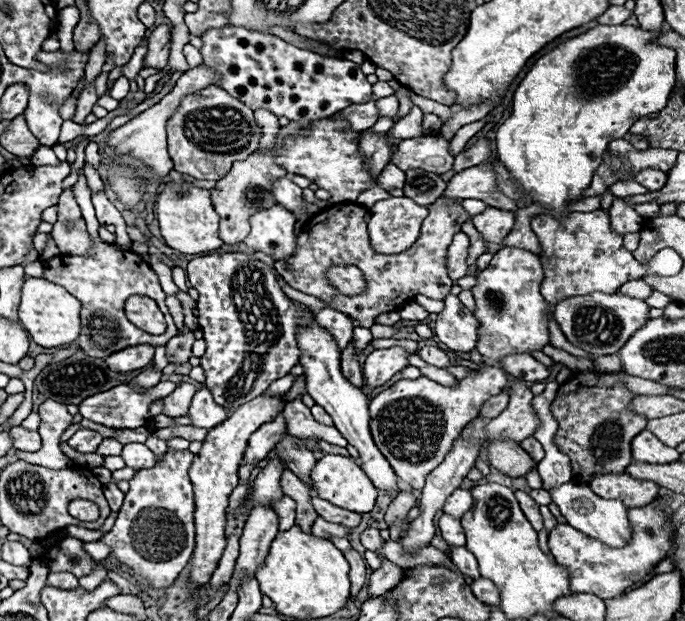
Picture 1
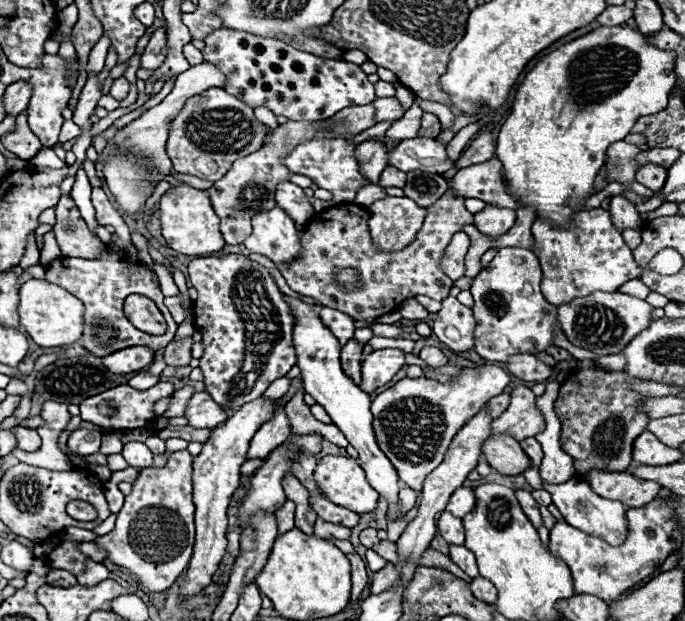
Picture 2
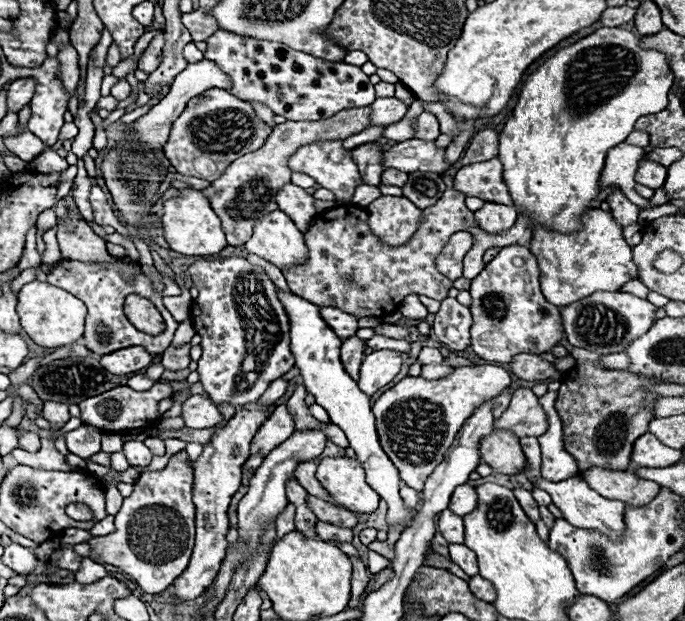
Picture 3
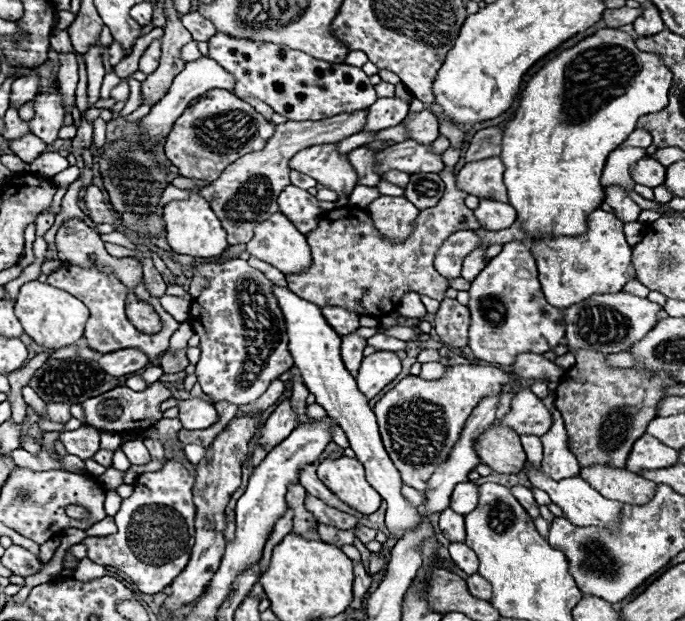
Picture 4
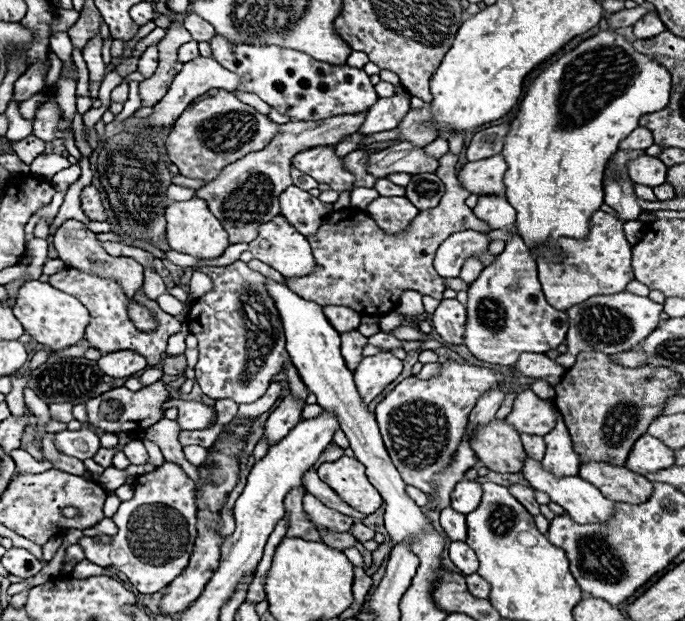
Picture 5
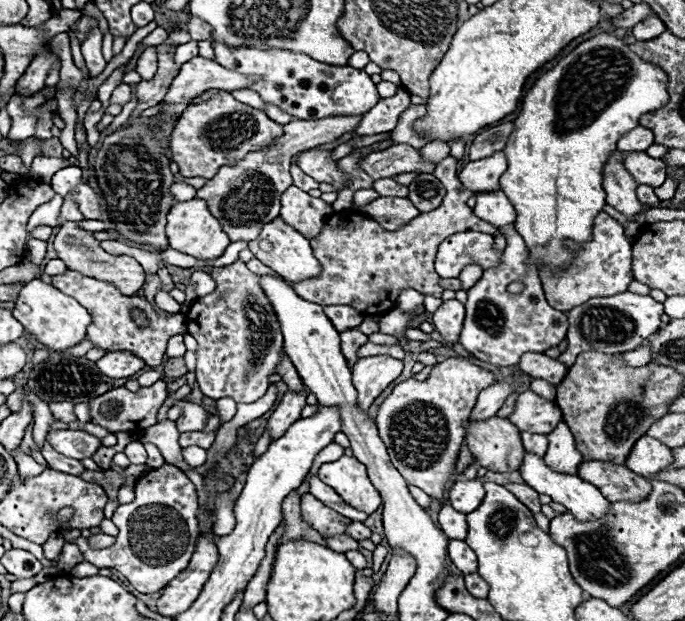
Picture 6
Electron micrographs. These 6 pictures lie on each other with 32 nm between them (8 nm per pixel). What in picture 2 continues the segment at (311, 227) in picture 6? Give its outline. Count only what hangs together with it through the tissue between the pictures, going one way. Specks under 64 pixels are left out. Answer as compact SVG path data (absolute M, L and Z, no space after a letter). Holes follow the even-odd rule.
M284 180L284 182L278 184L276 202L278 202L278 206L282 206L294 218L294 222L300 230L306 228L306 224L310 222L310 216L314 216L312 204L308 202L306 194L302 192L300 186L292 184L290 180Z

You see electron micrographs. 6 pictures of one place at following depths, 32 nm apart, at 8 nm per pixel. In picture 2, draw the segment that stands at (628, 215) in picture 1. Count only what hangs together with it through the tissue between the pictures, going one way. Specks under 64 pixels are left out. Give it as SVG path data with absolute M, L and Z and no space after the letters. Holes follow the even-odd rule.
M612 196L610 202L610 216L614 226L624 232L624 230L632 230L632 228L640 228L640 214L636 212L634 204L630 200L626 200L624 196Z

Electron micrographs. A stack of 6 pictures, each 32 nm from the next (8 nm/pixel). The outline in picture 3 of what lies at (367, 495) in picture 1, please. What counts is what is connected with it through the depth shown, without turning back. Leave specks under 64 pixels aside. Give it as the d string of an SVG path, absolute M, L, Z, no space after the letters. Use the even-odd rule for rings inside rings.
M322 458L316 470L316 478L322 488L334 498L334 502L352 512L370 514L378 508L380 496L368 486L364 470L354 458Z

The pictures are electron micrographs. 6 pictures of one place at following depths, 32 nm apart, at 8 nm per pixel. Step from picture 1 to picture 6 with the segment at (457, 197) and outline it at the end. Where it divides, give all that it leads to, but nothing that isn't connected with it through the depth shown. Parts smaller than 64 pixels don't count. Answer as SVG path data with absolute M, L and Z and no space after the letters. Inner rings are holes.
M496 152L488 158L464 164L458 178L474 194L498 192L498 190L502 190L502 186L500 186L502 172L506 172L506 156L504 156L504 152Z

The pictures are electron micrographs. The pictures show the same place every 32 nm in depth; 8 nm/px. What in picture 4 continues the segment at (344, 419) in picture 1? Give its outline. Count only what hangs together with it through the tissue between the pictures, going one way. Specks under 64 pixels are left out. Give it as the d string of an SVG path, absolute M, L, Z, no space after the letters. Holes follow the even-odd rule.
M274 286L274 296L278 298L278 304L286 318L288 328L288 348L294 356L294 366L300 370L304 378L304 386L310 394L316 396L316 404L320 404L328 416L346 432L350 440L350 448L356 452L356 458L366 468L366 480L368 484L386 500L386 526L392 534L398 538L408 532L410 528L416 528L420 524L420 512L416 506L410 506L406 498L400 494L402 480L398 476L398 470L394 468L392 460L386 456L386 450L382 448L382 440L378 434L374 412L368 406L366 396L358 390L356 380L350 376L350 372L344 368L344 362L340 358L340 336L326 324L320 306L302 300L288 288Z

